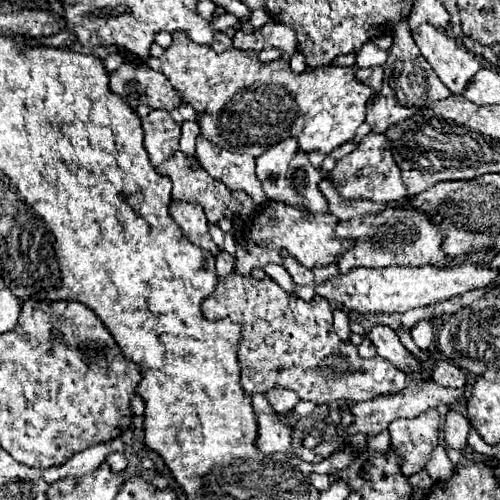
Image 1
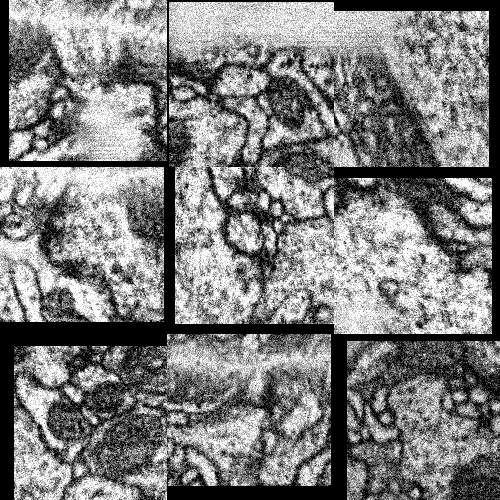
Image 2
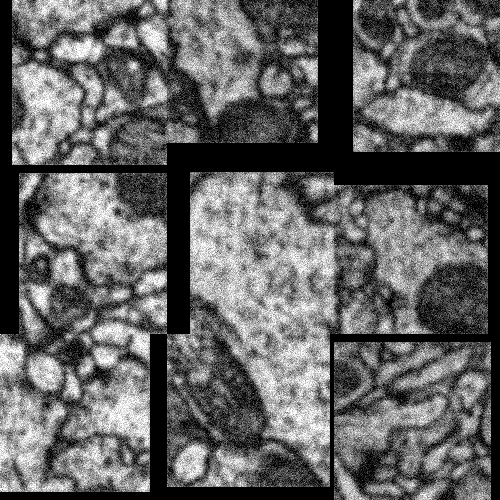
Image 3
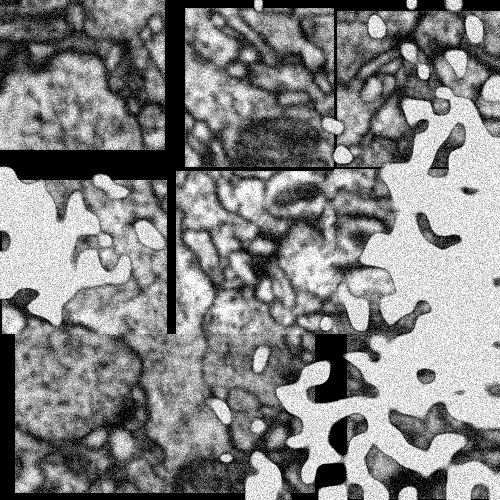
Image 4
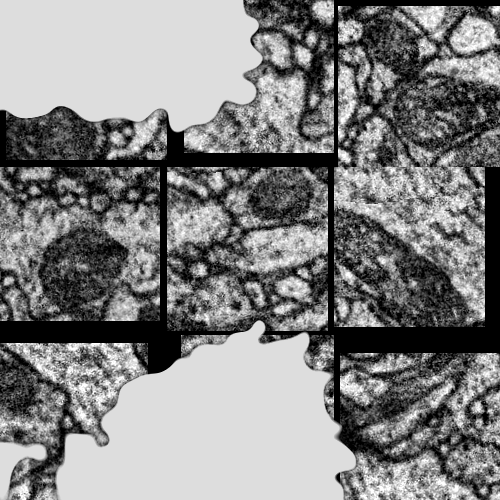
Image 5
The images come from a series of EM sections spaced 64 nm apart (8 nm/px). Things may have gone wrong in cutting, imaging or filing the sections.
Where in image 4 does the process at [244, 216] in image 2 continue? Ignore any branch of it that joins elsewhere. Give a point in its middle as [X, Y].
[199, 243]

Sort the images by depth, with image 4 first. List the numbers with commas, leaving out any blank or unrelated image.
4, 1, 5, 3, 2

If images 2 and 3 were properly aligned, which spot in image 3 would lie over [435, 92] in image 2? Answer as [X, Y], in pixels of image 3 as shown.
[267, 352]

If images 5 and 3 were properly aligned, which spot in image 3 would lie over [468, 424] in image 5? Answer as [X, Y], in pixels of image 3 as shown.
[347, 223]

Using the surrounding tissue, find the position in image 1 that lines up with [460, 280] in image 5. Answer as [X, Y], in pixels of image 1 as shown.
[70, 245]

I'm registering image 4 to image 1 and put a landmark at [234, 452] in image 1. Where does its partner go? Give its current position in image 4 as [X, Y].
[203, 450]

